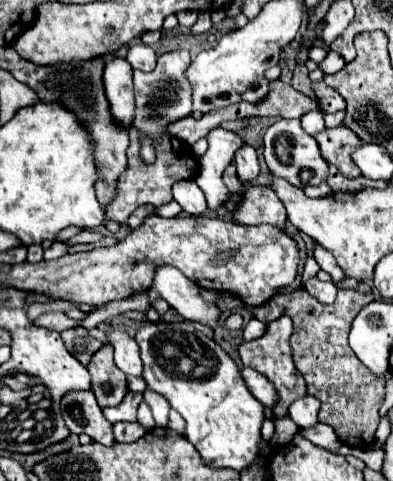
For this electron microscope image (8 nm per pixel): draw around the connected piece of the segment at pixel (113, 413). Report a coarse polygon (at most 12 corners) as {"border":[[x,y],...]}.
{"border":[[129,391],[117,407],[105,407],[107,421],[135,421],[141,393]]}

